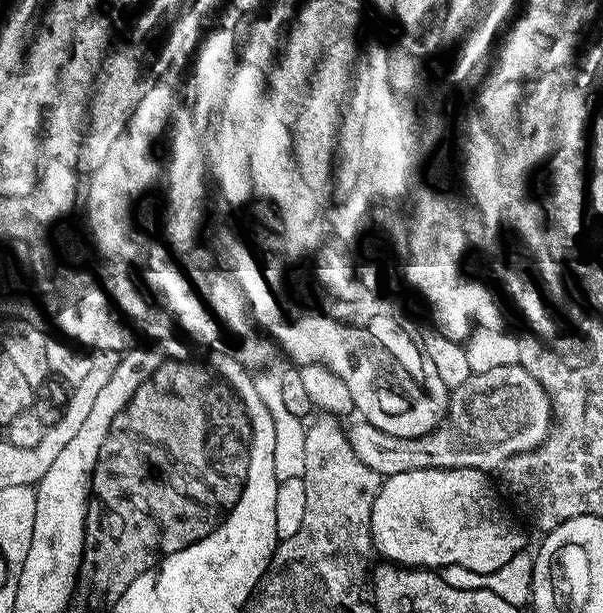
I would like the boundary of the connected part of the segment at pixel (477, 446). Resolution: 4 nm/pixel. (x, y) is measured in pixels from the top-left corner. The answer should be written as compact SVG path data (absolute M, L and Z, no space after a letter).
M516 364L471 373L464 383L450 391L447 414L444 415L443 421L434 430L428 431L427 434L420 434L417 438L391 436L362 420L356 423L351 428L349 426L347 430L350 447L366 467L381 476L410 470L452 470L453 468L495 472L502 467L505 460L520 454L521 451L534 450L546 438L547 429L551 426L551 404L541 384L525 368Z

